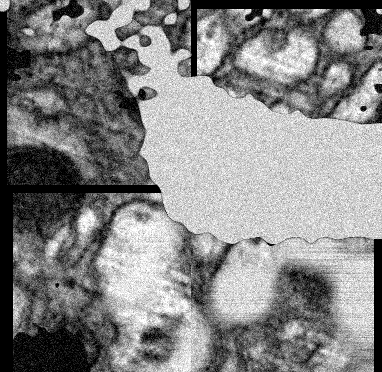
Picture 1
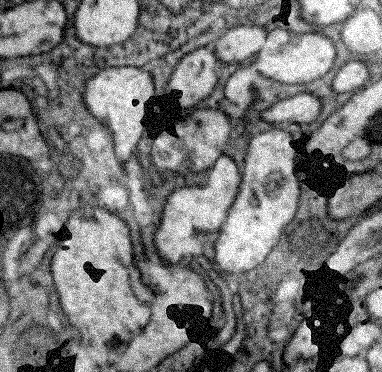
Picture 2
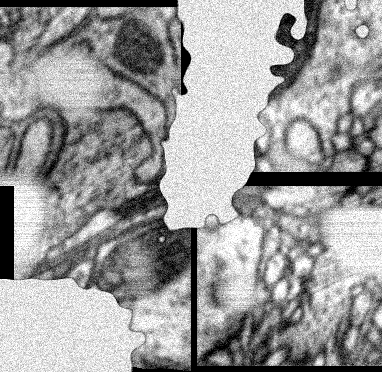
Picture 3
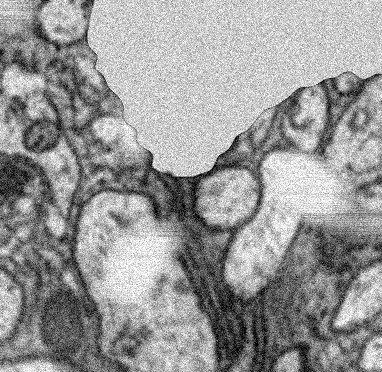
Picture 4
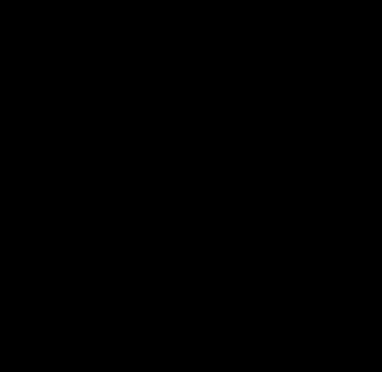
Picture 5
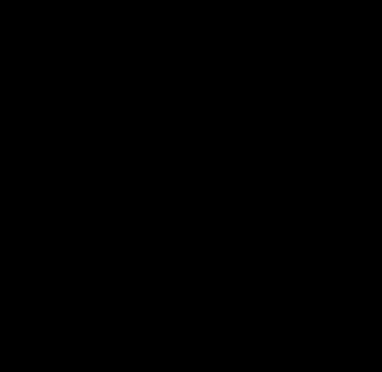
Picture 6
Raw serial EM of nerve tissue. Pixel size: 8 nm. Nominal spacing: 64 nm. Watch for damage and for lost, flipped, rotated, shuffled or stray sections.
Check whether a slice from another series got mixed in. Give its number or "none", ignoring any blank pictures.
3

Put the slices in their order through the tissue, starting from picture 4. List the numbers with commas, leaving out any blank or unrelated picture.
4, 1, 2

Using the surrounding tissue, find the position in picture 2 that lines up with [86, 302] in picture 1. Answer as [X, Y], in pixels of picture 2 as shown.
[51, 302]

